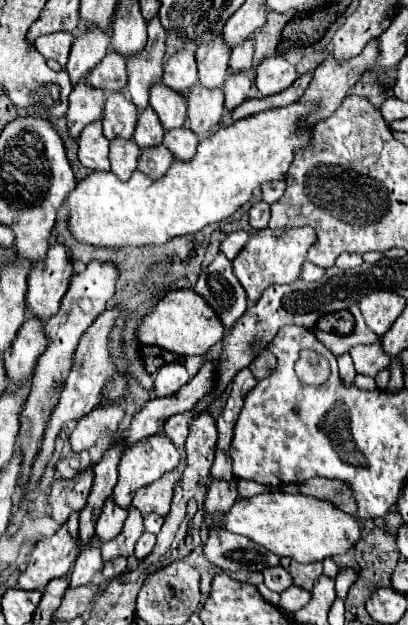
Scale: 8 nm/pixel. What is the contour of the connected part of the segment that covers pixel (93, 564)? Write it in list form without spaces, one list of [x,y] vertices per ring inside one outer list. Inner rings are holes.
[[[100,547],[96,549],[84,549],[78,557],[76,563],[70,571],[70,585],[68,587],[80,587],[92,581],[92,577],[102,569],[102,557],[100,557]]]

